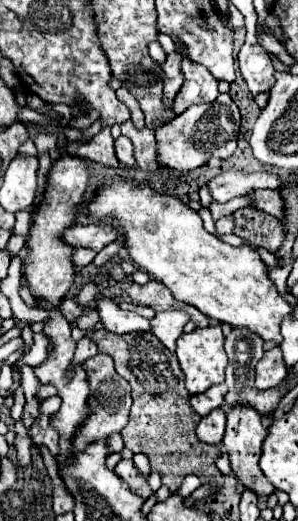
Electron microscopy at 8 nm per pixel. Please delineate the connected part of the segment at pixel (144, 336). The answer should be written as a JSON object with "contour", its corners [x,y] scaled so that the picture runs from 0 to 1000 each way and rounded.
{"contour":[[[322,631],[289,639],[329,662],[336,678],[362,678],[383,689],[389,716],[416,724],[443,743],[443,793],[430,816],[409,823],[416,858],[443,869],[483,869],[503,881],[503,904],[537,908],[544,931],[591,946],[624,912],[671,916],[678,931],[725,931],[725,946],[752,931],[752,912],[725,896],[725,881],[745,873],[732,854],[678,850],[658,839],[658,816],[671,797],[638,777],[638,754],[624,754],[611,731],[617,716],[597,689],[564,674],[517,639],[423,639],[383,643],[356,631]]]}

